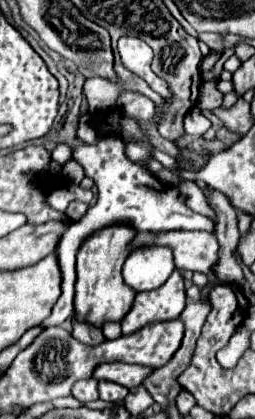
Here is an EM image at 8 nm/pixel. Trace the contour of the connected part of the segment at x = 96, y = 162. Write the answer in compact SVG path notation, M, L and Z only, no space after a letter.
M116 136L102 138L96 144L80 144L74 148L72 158L84 168L84 174L88 178L92 178L94 184L98 186L98 202L96 202L96 206L88 208L88 212L78 222L72 222L58 242L56 256L58 256L60 272L62 272L62 296L56 302L48 320L44 320L46 328L60 326L66 318L72 316L74 282L76 282L76 254L78 254L78 248L84 244L84 240L88 236L92 236L94 232L108 228L108 226L114 226L114 224L128 224L138 232L142 232L142 230L152 230L152 232L160 232L160 230L208 230L208 232L215 232L212 218L192 212L184 204L184 200L180 200L180 194L176 192L176 188L164 186L163 183L158 182L154 174L150 174L142 166L130 162L124 154L122 140L118 140Z

